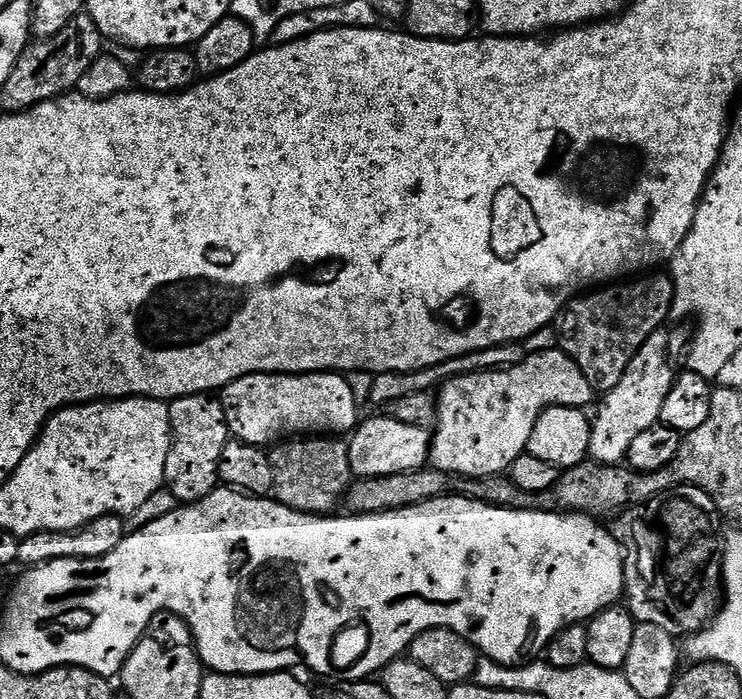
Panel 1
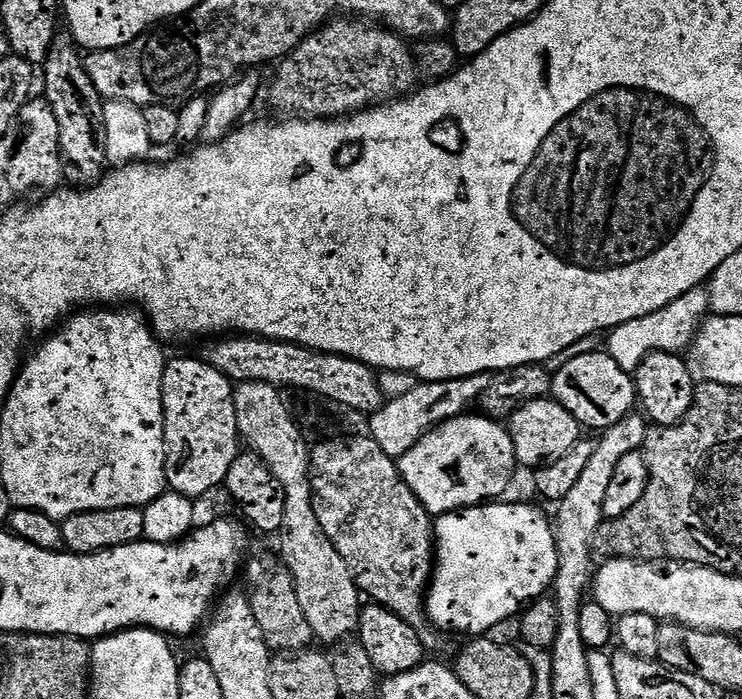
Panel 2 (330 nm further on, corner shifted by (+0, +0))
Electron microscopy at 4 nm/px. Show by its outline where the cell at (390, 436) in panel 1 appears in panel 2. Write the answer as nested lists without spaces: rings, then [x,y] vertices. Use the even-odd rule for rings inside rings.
[[[465,414],[446,420],[436,428],[431,428],[422,439],[414,442],[406,454],[399,457],[400,476],[410,486],[410,490],[422,502],[429,516],[439,518],[447,512],[458,512],[462,508],[475,508],[485,502],[495,501],[512,484],[512,475],[518,469],[516,451],[511,431],[503,423],[483,414]]]

